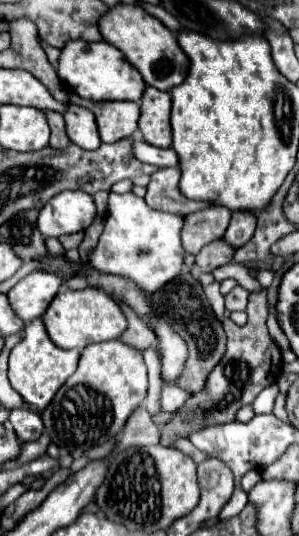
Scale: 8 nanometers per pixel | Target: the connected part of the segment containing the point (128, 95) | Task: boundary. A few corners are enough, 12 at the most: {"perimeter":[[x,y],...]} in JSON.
{"perimeter":[[108,42],[64,46],[60,80],[92,101],[140,102],[146,82]]}

